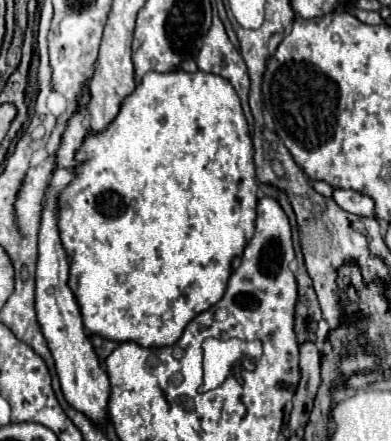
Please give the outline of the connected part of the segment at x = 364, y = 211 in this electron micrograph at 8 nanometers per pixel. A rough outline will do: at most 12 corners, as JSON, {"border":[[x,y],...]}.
{"border":[[334,190],[332,200],[346,212],[374,216],[374,200],[356,190]]}

